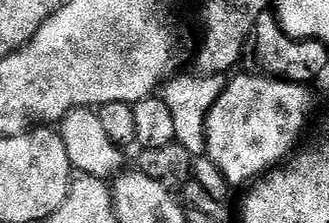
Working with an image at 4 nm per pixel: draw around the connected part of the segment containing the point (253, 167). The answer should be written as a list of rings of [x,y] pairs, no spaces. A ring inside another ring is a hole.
[[[237,73],[205,120],[206,158],[232,186],[247,187],[287,163],[301,145],[300,137],[312,114],[313,91],[307,85],[255,73]]]

